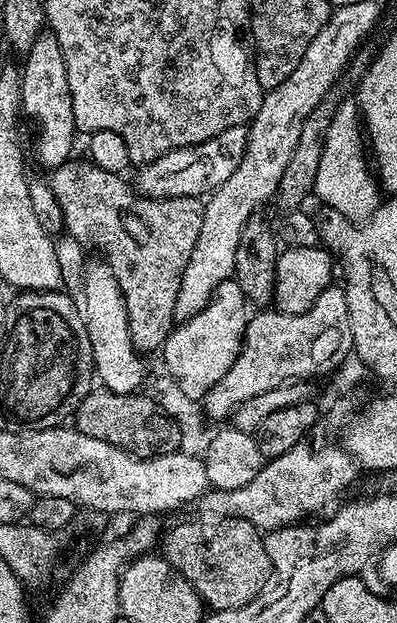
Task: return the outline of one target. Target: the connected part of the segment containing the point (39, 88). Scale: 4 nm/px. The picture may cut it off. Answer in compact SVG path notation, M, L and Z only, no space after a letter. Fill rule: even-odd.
M42 30L39 38L35 38L35 46L24 53L25 68L20 69L21 74L21 107L24 115L30 116L37 123L37 160L46 170L52 170L58 165L66 163L73 152L73 136L77 127L73 121L73 107L71 106L71 90L67 86L67 66L63 64L63 50L59 50L59 42L53 33Z

